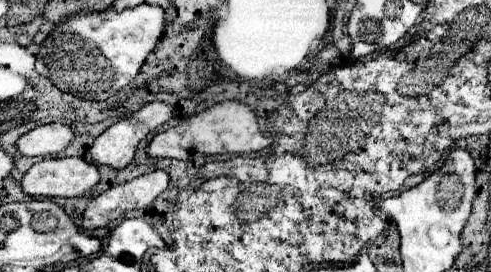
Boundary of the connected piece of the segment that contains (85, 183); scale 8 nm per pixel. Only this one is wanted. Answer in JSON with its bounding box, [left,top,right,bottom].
[21,157,99,197]

